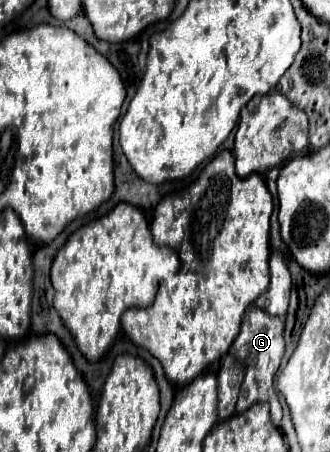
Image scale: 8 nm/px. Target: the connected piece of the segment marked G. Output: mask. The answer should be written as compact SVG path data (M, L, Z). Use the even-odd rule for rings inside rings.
M251 305L245 313L243 319L243 329L239 333L239 337L235 339L235 343L231 345L233 353L239 353L239 357L243 357L245 361L245 379L241 385L241 395L237 401L237 411L247 411L253 403L267 403L271 409L271 419L275 423L275 427L279 427L283 411L281 411L281 403L275 391L275 375L277 369L281 365L283 353L285 353L285 341L283 341L283 321L271 321L271 317L267 317L265 313L259 313L259 309L255 309L255 305Z

